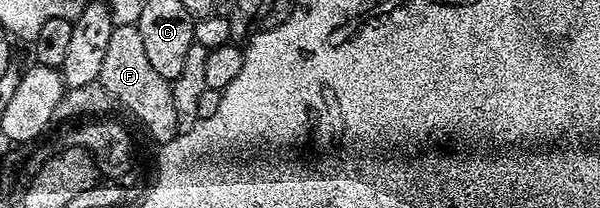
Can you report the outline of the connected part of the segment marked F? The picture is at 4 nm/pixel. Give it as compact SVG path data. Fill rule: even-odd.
M135 24L114 25L111 40L107 43L107 52L103 55L103 68L99 81L113 98L114 103L121 105L122 102L145 125L146 132L157 141L157 144L164 144L177 137L179 131L170 79L159 76L159 72L155 72L155 67L147 60L147 52L143 49L143 36L139 36L139 28Z

